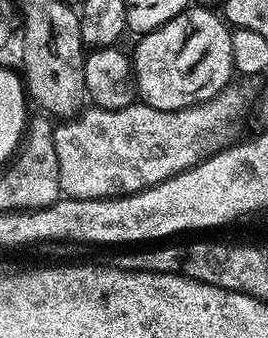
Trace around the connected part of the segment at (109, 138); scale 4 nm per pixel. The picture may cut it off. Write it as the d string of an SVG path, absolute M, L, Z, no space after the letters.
M228 84L217 96L205 100L196 106L190 106L187 110L158 110L152 106L142 104L132 104L120 110L101 110L98 108L87 108L78 116L63 120L55 126L53 144L57 148L57 172L59 173L59 189L68 198L117 198L121 194L136 194L139 190L147 190L151 186L156 186L158 182L164 182L182 170L188 170L210 158L219 150L226 150L240 137L239 129L243 126L243 121L247 118L247 94L236 84Z

